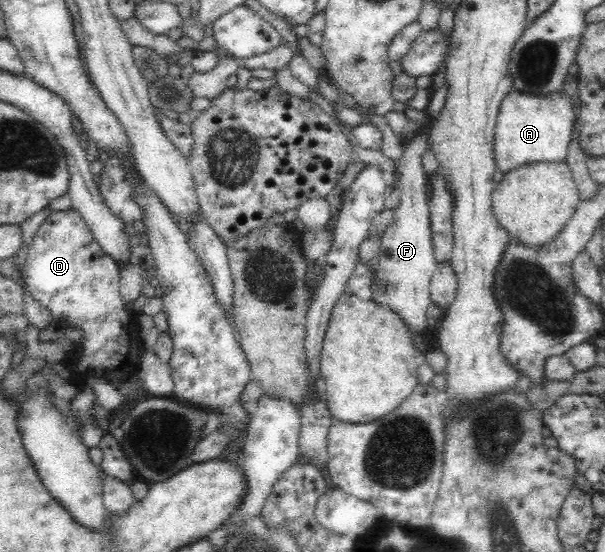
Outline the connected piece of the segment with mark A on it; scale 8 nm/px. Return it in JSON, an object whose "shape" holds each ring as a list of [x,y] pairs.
{"shape":[[[511,91],[502,100],[497,117],[493,148],[495,166],[505,175],[508,172],[512,172],[512,170],[518,170],[520,166],[532,166],[536,162],[565,161],[568,144],[571,141],[574,120],[575,113],[566,94],[552,94],[548,95],[548,98],[543,98],[542,95],[522,94]]]}

